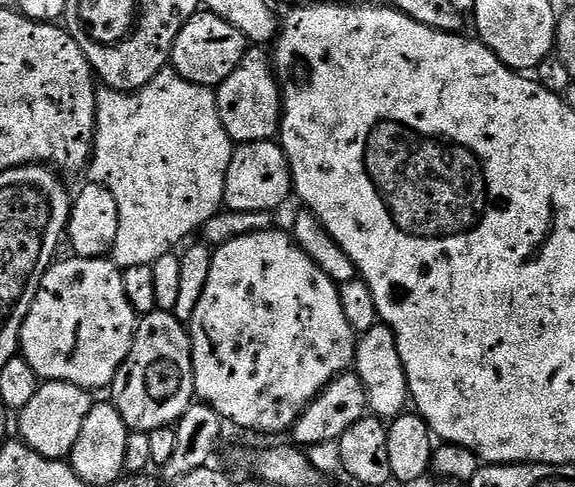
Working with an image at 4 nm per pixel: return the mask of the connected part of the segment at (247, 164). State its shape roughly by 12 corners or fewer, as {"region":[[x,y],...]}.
{"region":[[278,140],[231,150],[223,203],[279,211],[293,193]]}

